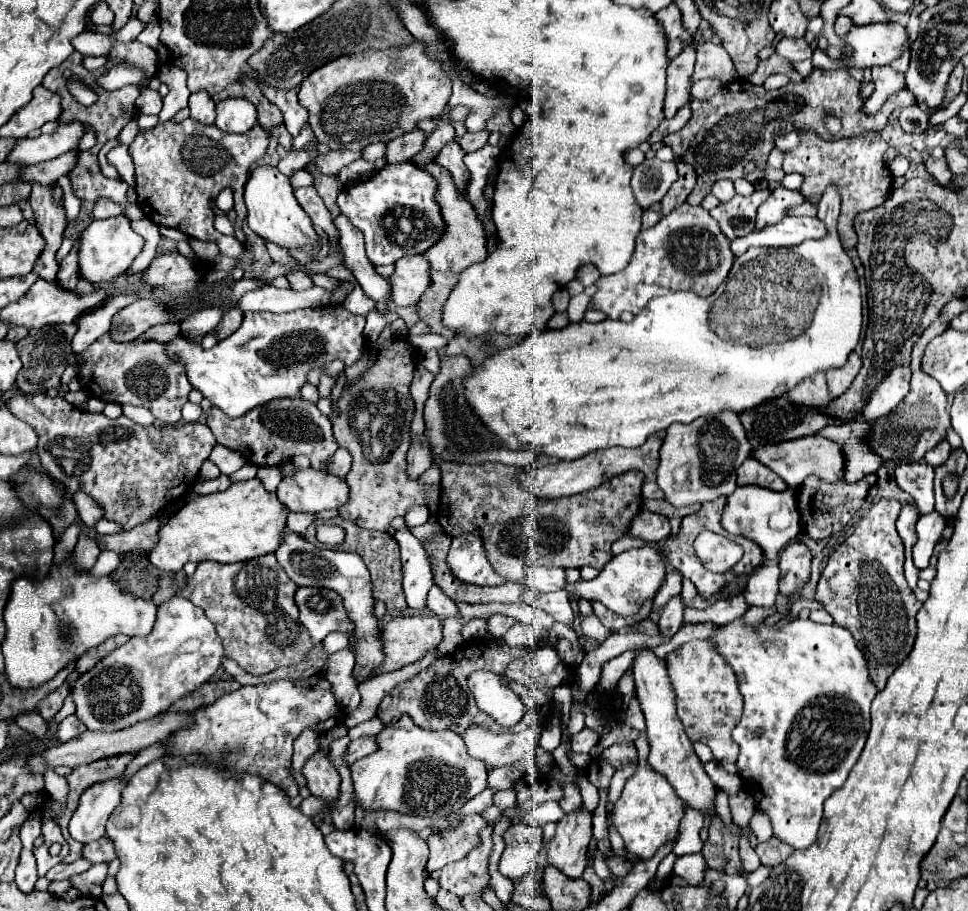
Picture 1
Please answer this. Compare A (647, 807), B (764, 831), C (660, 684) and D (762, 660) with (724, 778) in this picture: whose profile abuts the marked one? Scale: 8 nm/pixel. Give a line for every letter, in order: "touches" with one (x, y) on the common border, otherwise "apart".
A: apart
B: apart
C: touches (710, 777)
D: touches (741, 778)

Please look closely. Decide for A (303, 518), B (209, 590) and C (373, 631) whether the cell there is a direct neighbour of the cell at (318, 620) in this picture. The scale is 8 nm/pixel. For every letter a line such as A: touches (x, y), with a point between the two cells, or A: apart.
A: apart
B: touches (298, 617)
C: touches (341, 599)

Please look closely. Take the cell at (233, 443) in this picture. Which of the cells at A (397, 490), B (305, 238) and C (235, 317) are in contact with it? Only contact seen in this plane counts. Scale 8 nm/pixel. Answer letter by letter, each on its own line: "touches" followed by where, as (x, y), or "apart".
A: touches (333, 432)
B: apart
C: apart

